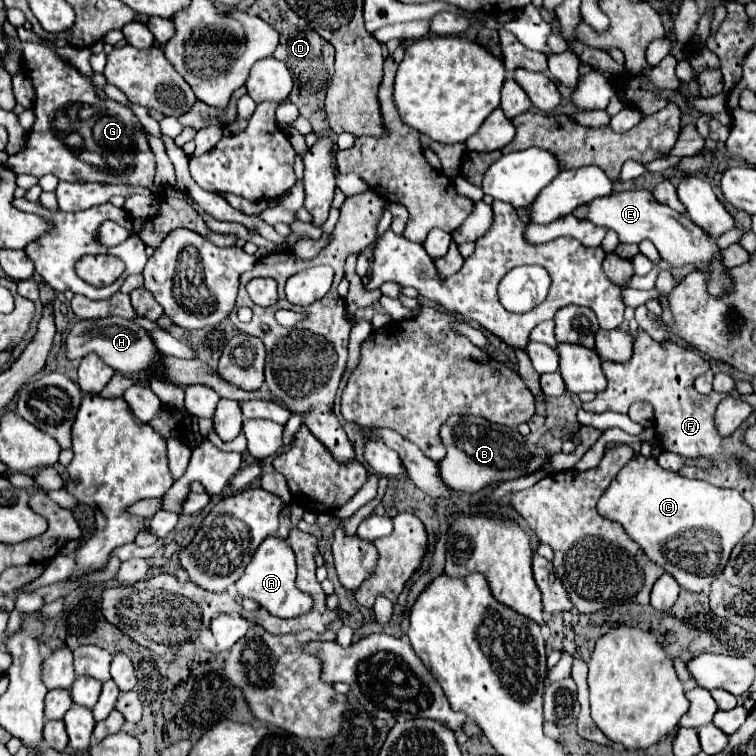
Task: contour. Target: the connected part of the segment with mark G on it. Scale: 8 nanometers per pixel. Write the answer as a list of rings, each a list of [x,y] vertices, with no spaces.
[[[22,42],[22,56],[24,70],[30,72],[36,90],[36,122],[24,148],[8,158],[8,168],[36,178],[54,174],[66,182],[152,186],[154,152],[136,114],[116,100],[100,100],[90,78],[64,62],[52,48],[40,42]]]

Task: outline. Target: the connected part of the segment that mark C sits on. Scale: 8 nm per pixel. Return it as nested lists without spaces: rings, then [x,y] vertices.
[[[636,454],[632,462],[628,462],[628,466],[618,472],[614,482],[602,494],[598,512],[604,518],[620,522],[630,538],[642,546],[646,556],[672,574],[674,580],[690,592],[702,592],[722,574],[732,548],[742,540],[754,522],[752,506],[736,490],[718,488],[704,480],[682,478],[678,472],[664,470],[656,460],[644,458],[642,454]]]

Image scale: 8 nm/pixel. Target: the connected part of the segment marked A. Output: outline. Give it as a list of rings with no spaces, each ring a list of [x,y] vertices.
[[[268,536],[258,546],[256,554],[252,556],[250,564],[246,566],[244,576],[236,582],[236,590],[240,592],[240,596],[256,600],[260,606],[270,610],[270,614],[274,614],[278,618],[296,618],[296,616],[310,612],[314,606],[314,600],[310,594],[298,590],[294,580],[296,580],[296,562],[294,562],[294,552],[292,552],[290,544],[282,538]]]

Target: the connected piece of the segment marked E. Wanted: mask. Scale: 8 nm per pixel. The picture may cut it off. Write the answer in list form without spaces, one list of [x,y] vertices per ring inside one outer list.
[[[632,190],[632,192],[620,192],[620,194],[598,198],[586,206],[578,206],[574,216],[616,230],[622,244],[640,244],[642,240],[652,240],[660,256],[668,260],[674,268],[684,264],[702,264],[702,270],[710,272],[708,290],[712,296],[724,294],[724,290],[730,286],[726,268],[720,262],[720,250],[716,246],[716,240],[710,238],[704,230],[700,230],[694,222],[690,222],[690,218],[684,218],[684,214],[678,214],[672,208],[658,204],[652,192],[648,190]]]

